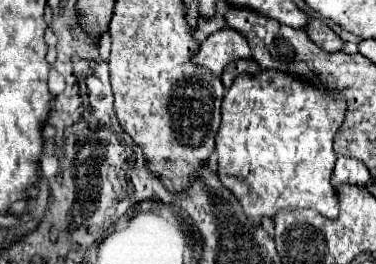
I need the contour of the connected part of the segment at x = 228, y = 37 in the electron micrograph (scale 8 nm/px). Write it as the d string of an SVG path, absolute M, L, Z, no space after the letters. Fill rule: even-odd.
M220 29L212 33L194 55L194 65L208 69L214 75L222 75L224 67L236 59L248 59L248 41L234 29Z

